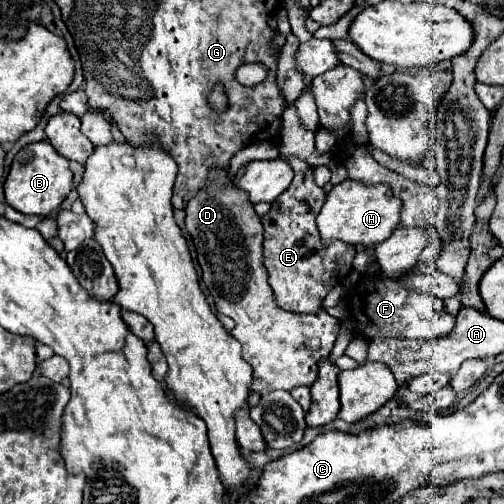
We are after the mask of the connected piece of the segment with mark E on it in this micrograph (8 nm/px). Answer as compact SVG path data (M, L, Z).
M294 155L288 157L286 161L294 169L294 179L292 179L290 187L272 203L272 209L268 211L268 215L262 217L264 263L266 263L266 269L270 273L270 287L274 289L278 307L292 311L292 313L316 313L318 309L322 309L324 297L350 275L356 249L352 245L342 243L342 241L322 241L320 239L320 233L316 229L316 215L320 213L326 195L314 181L314 171L312 171L314 167L308 165L304 159L294 157Z

